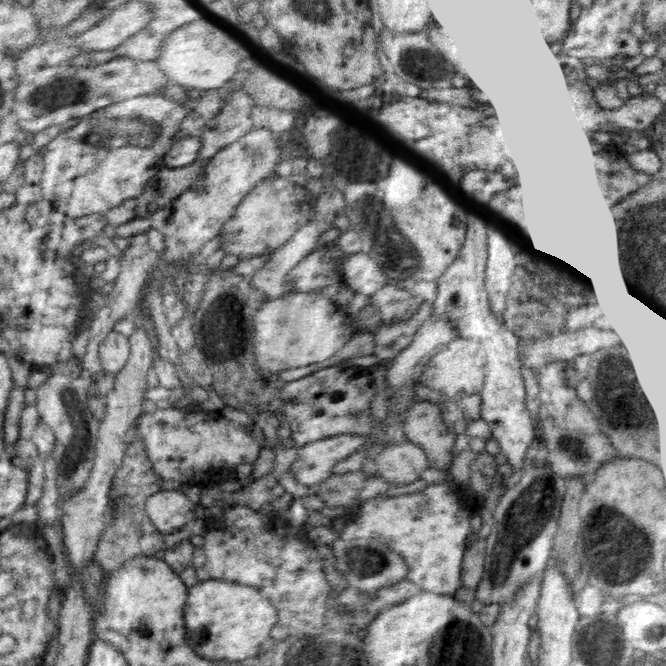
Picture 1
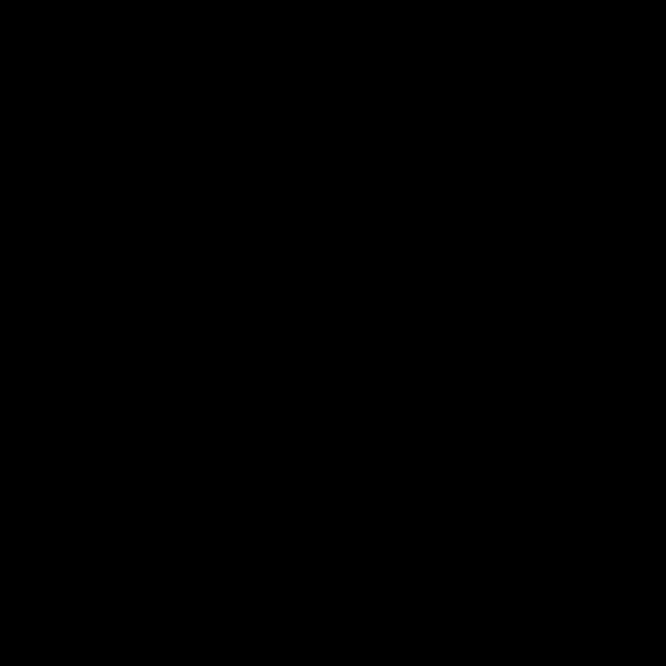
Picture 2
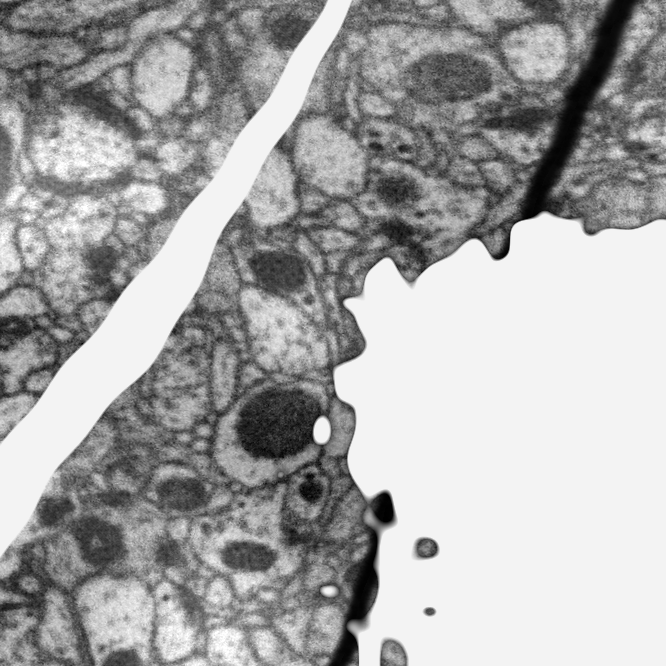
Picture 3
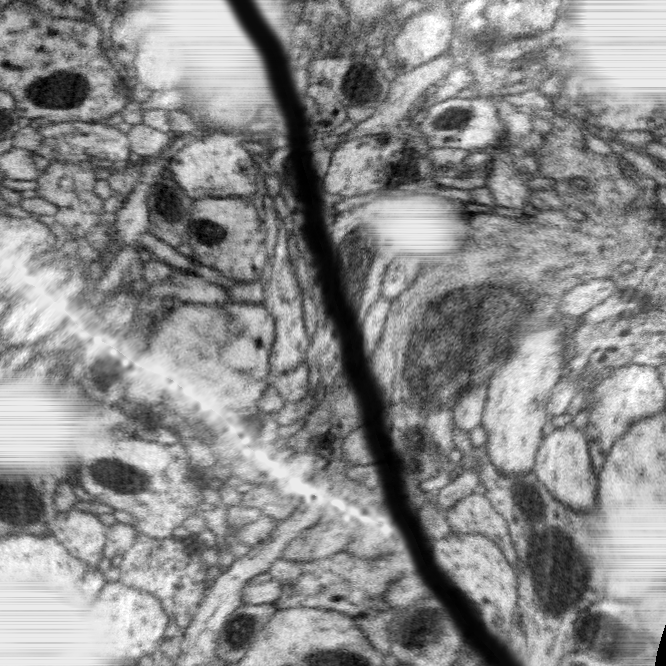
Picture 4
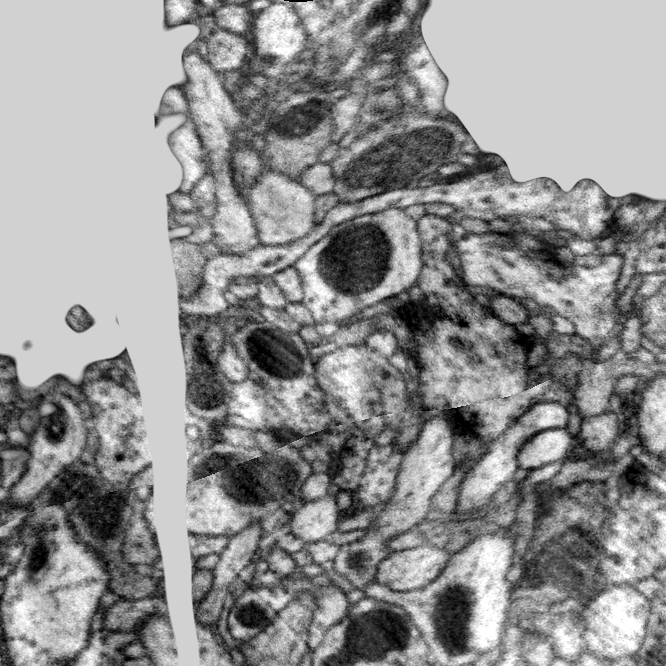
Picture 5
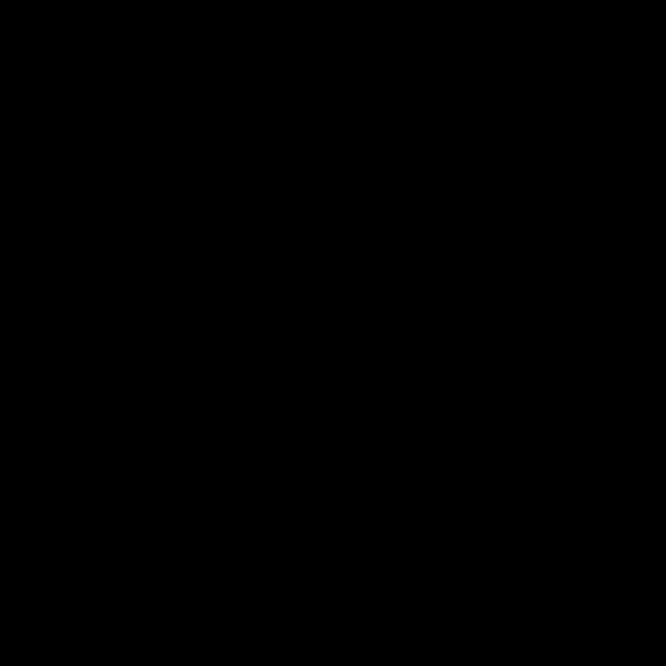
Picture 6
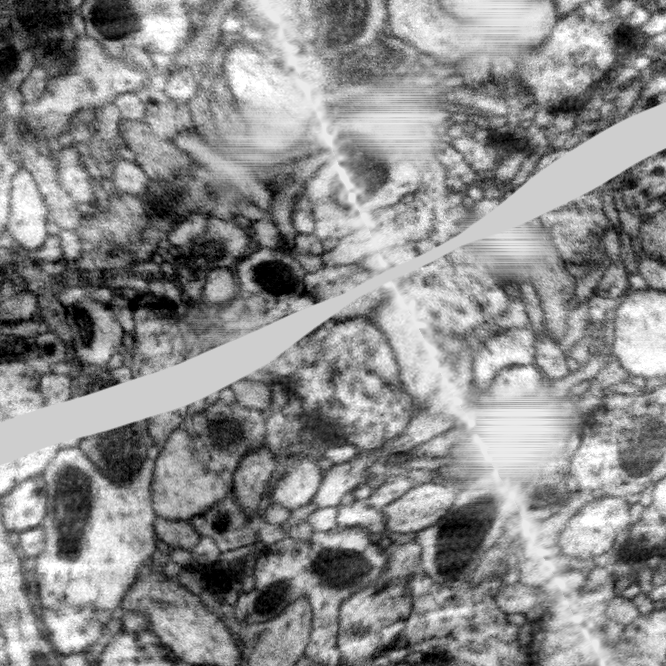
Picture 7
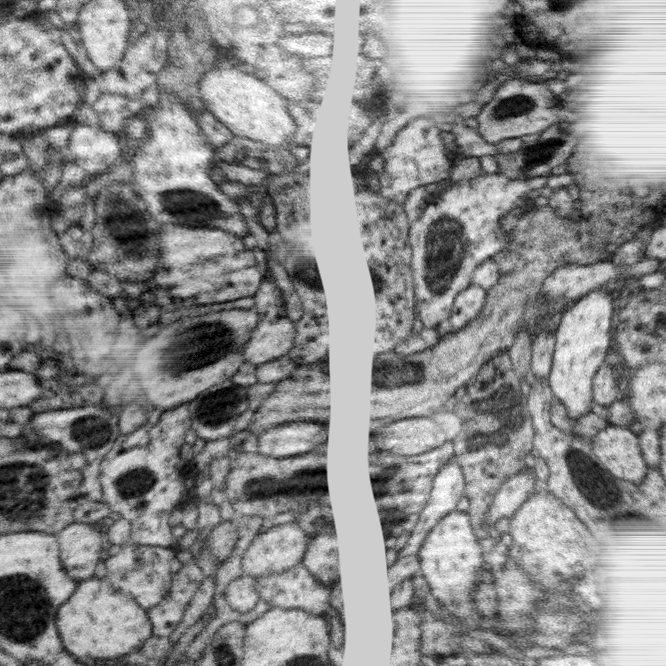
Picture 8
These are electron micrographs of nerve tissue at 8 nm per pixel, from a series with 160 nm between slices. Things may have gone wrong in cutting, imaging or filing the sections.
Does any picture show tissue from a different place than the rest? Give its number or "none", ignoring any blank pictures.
none

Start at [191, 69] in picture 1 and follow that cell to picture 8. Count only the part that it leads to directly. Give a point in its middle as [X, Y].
[105, 25]

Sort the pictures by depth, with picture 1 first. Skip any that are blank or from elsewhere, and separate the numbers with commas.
1, 4, 8, 3, 5, 7

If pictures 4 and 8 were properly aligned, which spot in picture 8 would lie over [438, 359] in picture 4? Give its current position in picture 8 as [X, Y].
[524, 324]

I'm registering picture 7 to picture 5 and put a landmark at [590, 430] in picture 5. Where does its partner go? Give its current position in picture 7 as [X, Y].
[564, 374]

